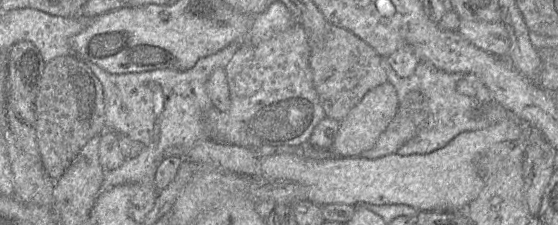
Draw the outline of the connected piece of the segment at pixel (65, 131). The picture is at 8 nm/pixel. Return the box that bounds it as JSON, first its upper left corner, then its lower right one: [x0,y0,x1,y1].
[34,53,107,181]

